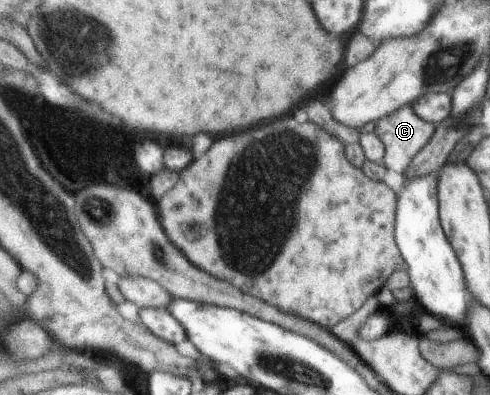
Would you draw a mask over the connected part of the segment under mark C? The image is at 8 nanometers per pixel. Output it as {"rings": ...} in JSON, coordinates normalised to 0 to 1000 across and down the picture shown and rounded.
{"rings":[[[839,266],[818,271],[769,309],[765,334],[788,375],[786,428],[824,438],[892,329],[865,306]]]}

